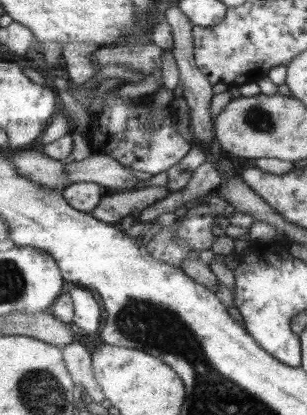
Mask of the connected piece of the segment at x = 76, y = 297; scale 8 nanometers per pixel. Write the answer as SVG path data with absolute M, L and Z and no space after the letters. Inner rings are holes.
M74 286L68 287L68 294L71 296L74 305L73 324L80 331L86 334L96 333L100 328L100 304L94 300L92 291L86 288Z

